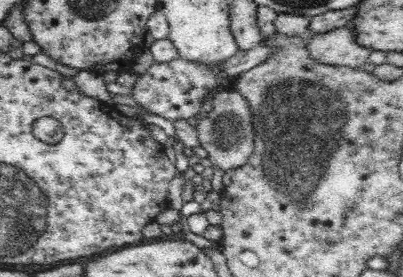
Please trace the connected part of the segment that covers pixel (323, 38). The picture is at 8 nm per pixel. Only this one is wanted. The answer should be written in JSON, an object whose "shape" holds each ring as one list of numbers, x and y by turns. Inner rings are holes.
{"shape":[[353,27,333,28,306,38,312,59,319,63,362,69,372,49,357,43]]}

